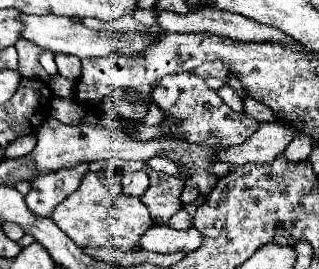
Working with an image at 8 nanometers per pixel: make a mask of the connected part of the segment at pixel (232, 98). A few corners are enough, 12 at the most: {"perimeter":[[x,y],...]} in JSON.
{"perimeter":[[230,86],[218,90],[222,98],[234,112],[242,110],[242,100]]}

